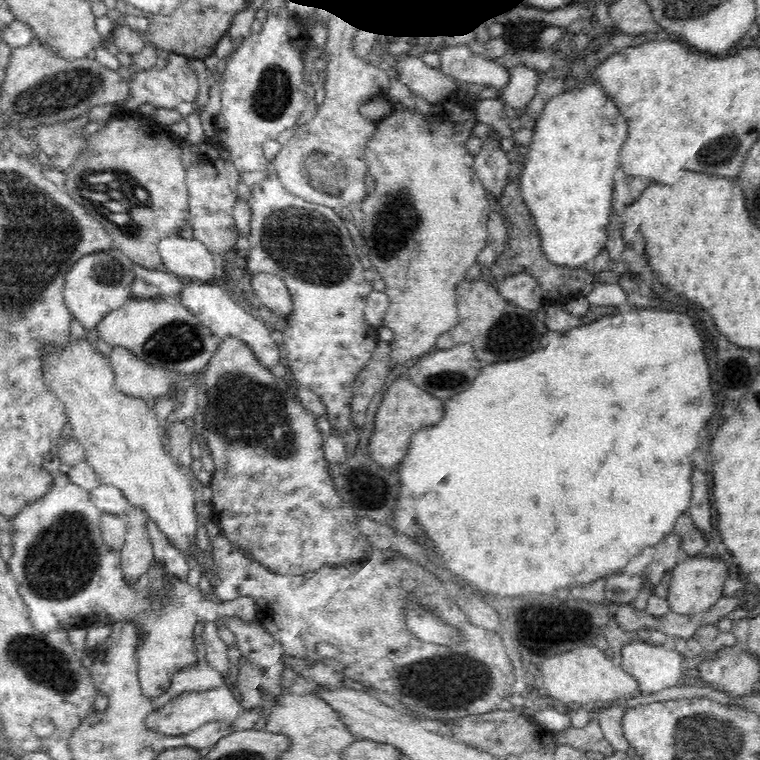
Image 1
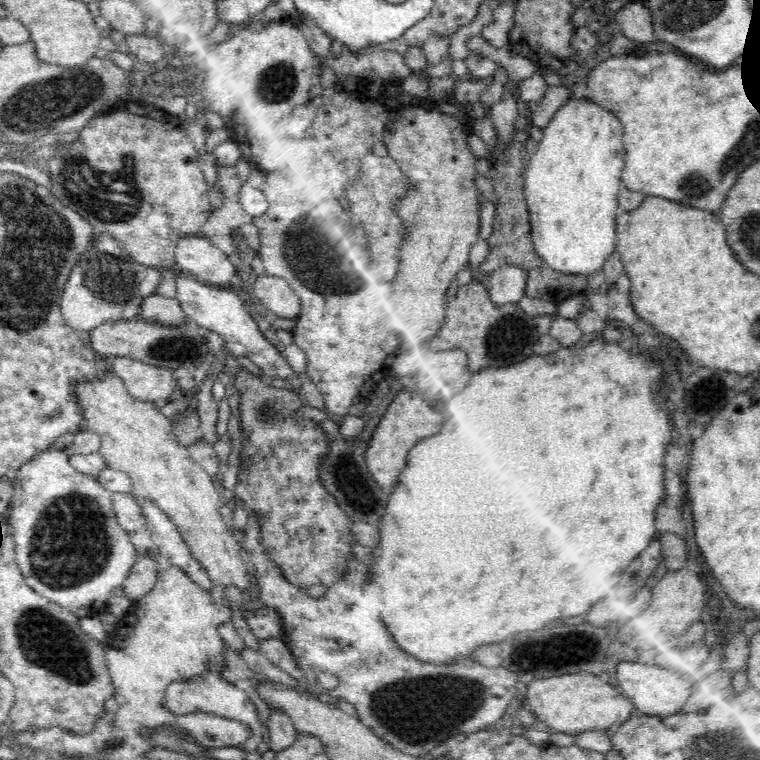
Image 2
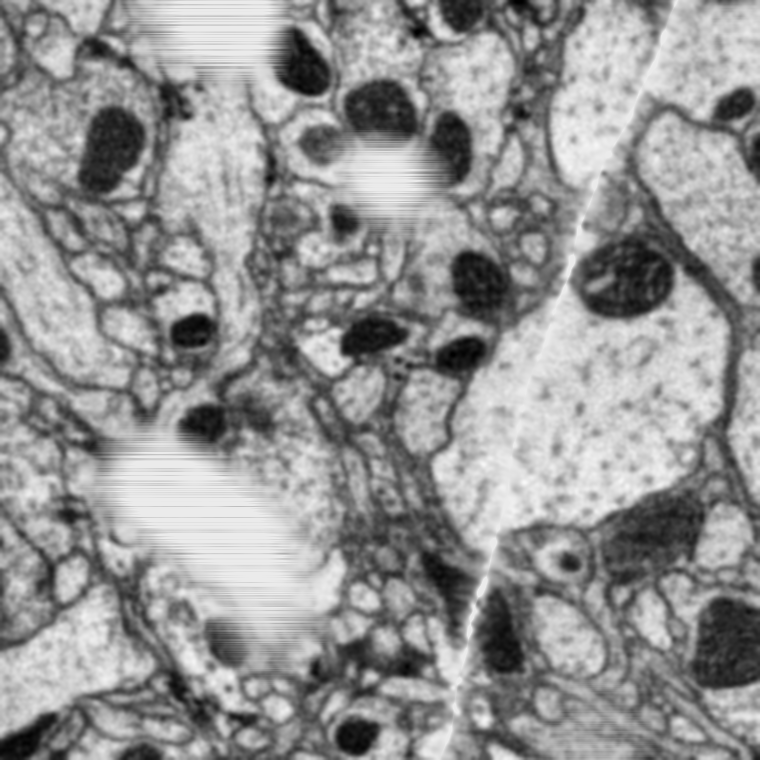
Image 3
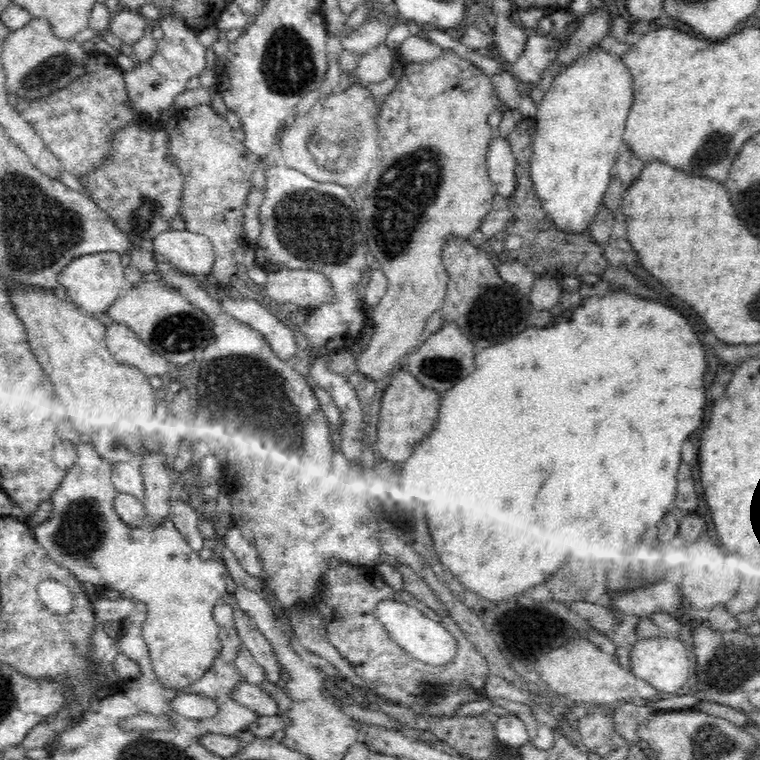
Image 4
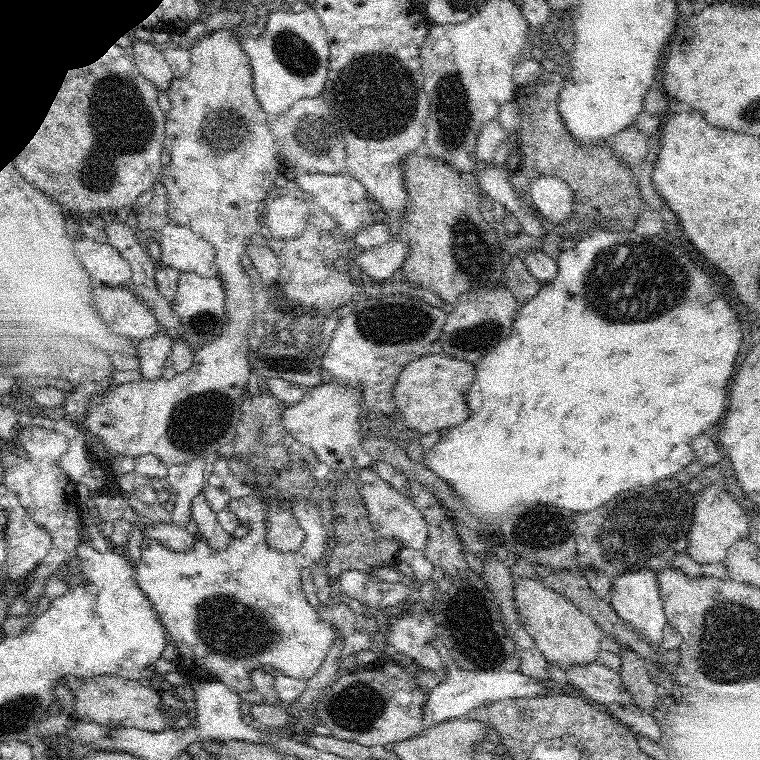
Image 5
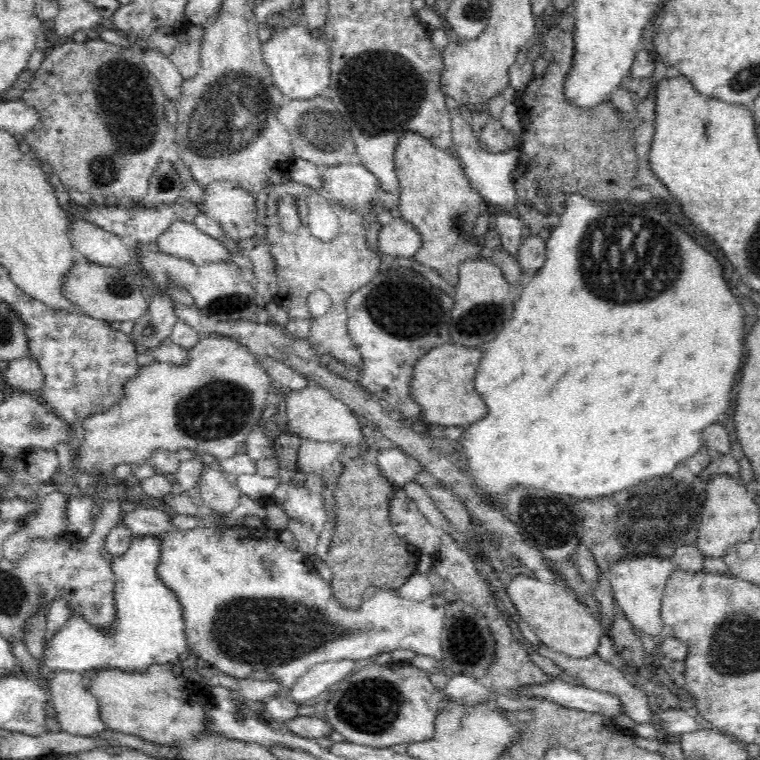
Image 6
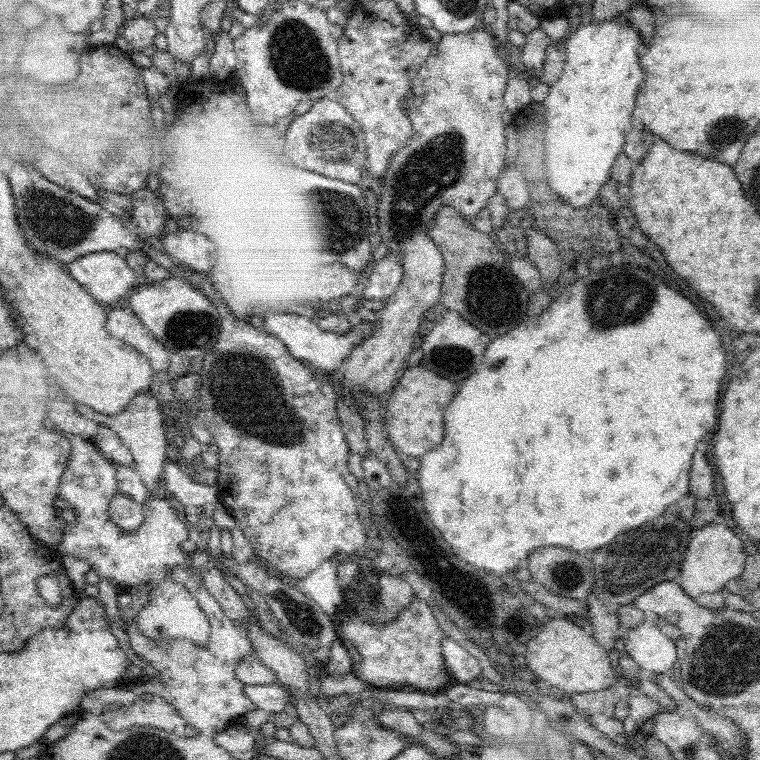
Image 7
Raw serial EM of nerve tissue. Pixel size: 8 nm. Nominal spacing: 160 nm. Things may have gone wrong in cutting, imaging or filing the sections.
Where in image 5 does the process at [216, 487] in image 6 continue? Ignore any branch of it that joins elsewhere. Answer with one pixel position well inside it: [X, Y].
[218, 540]

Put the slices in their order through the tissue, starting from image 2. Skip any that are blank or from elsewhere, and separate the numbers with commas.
2, 1, 4, 7, 3, 5, 6

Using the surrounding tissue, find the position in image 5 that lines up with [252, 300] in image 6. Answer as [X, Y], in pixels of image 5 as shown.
[247, 309]

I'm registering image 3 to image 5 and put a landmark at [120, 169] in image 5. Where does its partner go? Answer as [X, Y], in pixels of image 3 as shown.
[118, 174]

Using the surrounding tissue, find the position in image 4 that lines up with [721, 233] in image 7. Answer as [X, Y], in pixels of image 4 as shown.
[714, 231]

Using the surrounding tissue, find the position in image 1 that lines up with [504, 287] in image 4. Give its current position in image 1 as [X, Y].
[510, 298]

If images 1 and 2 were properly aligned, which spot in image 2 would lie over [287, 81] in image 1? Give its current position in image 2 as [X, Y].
[300, 56]

